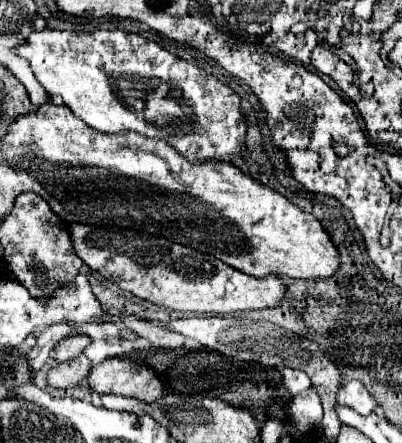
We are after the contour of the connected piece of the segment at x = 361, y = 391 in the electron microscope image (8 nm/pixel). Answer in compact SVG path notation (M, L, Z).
M344 379L338 393L336 393L336 405L348 405L352 409L358 409L360 415L370 415L372 411L378 411L378 403L370 397L366 387L360 381Z

